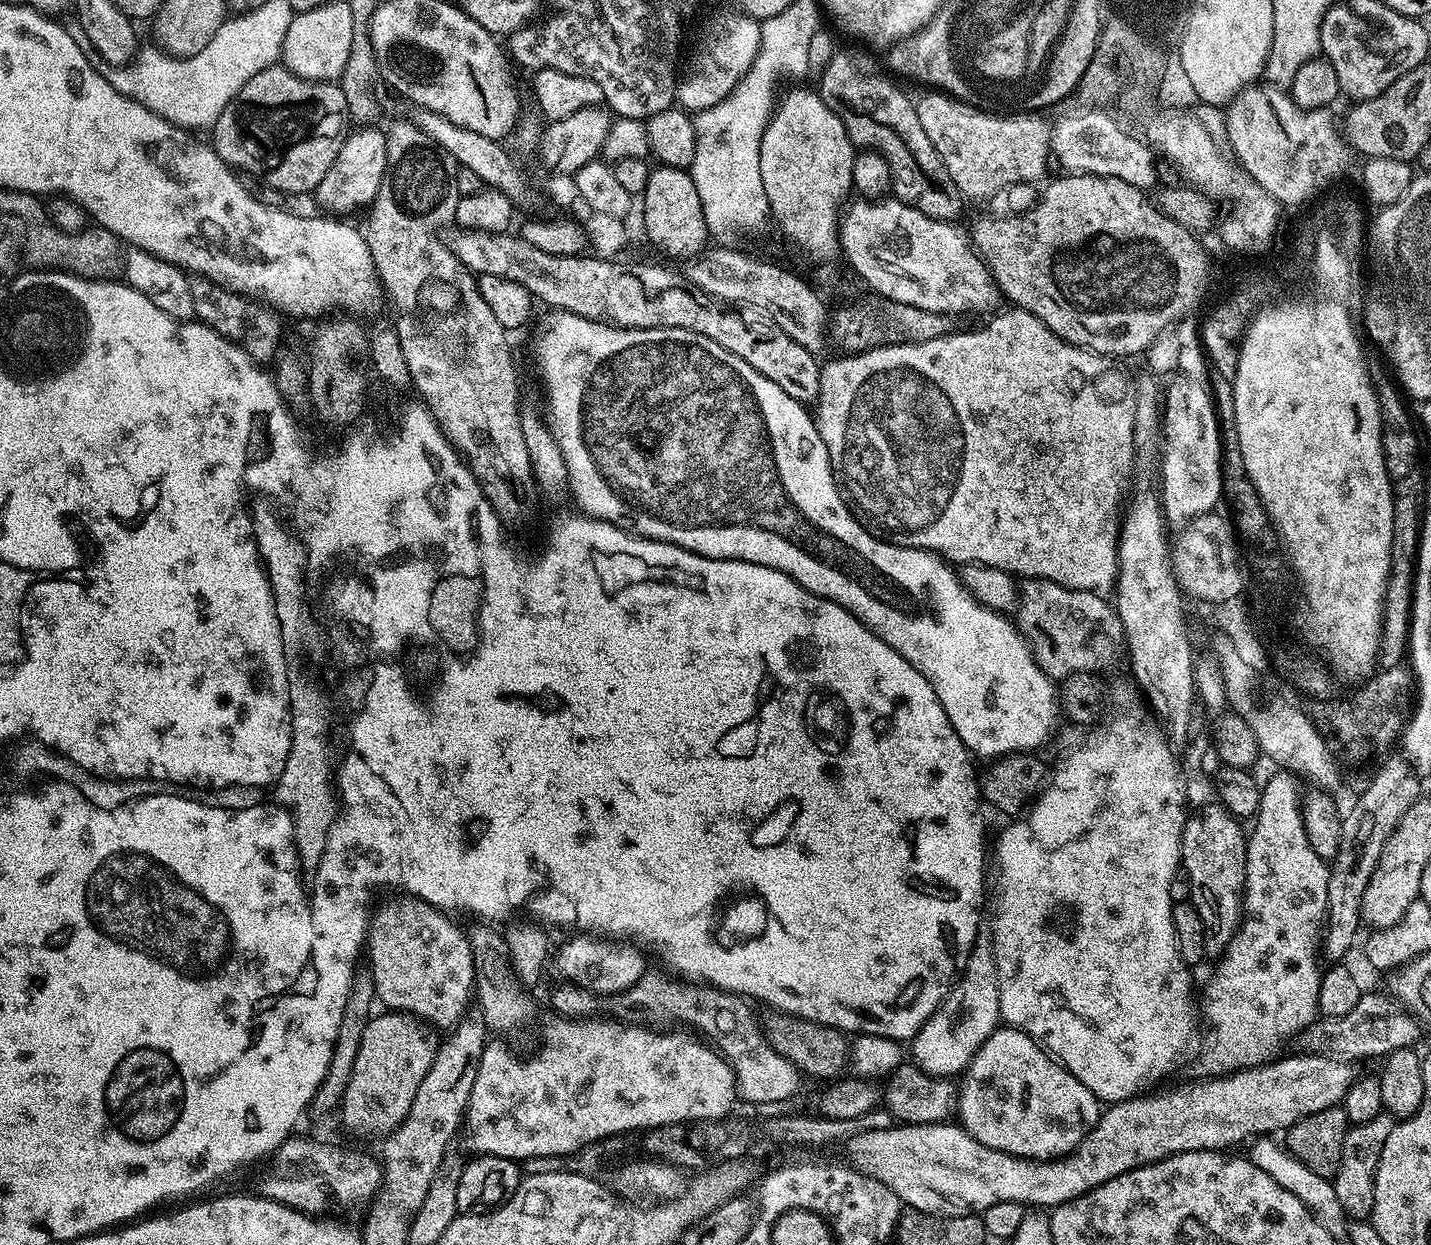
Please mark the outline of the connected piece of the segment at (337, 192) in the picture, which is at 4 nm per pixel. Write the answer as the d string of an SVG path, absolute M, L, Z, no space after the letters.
M360 126L349 131L344 138L342 150L338 150L338 158L326 170L326 178L316 187L314 193L318 204L330 208L336 214L344 214L352 208L371 205L372 199L378 194L385 176L388 174L388 138L376 126Z

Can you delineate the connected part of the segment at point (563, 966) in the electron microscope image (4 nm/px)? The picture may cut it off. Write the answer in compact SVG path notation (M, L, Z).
M576 934L560 949L555 949L551 957L551 967L556 967L558 975L569 985L593 992L601 998L620 995L628 988L633 988L646 974L644 968L645 953L639 947L628 942L609 942L604 938L589 938L584 934Z

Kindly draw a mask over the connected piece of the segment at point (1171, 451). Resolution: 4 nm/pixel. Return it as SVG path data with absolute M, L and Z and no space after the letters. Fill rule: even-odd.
M1173 375L1168 381L1168 388L1166 384L1166 391L1162 396L1162 459L1158 469L1159 475L1162 477L1162 503L1164 506L1164 519L1169 529L1184 530L1188 528L1193 521L1208 512L1213 511L1217 507L1215 505L1222 500L1222 489L1224 487L1224 478L1222 475L1222 443L1220 444L1220 428L1216 425L1216 412L1212 409L1212 400L1208 397L1208 392L1196 380L1191 380L1188 376Z

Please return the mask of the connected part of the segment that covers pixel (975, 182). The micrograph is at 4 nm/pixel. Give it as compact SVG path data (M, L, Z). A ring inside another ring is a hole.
M928 90L925 93L921 100L915 101L918 119L922 122L922 130L926 130L926 138L934 142L934 150L938 150L954 186L958 186L961 197L973 196L974 199L980 200L983 196L992 196L995 192L1010 187L1011 184L1036 180L1043 174L1048 162L1050 164L1050 124L1029 120L1026 114L1018 115L1015 120L1012 114L984 112L939 90Z

